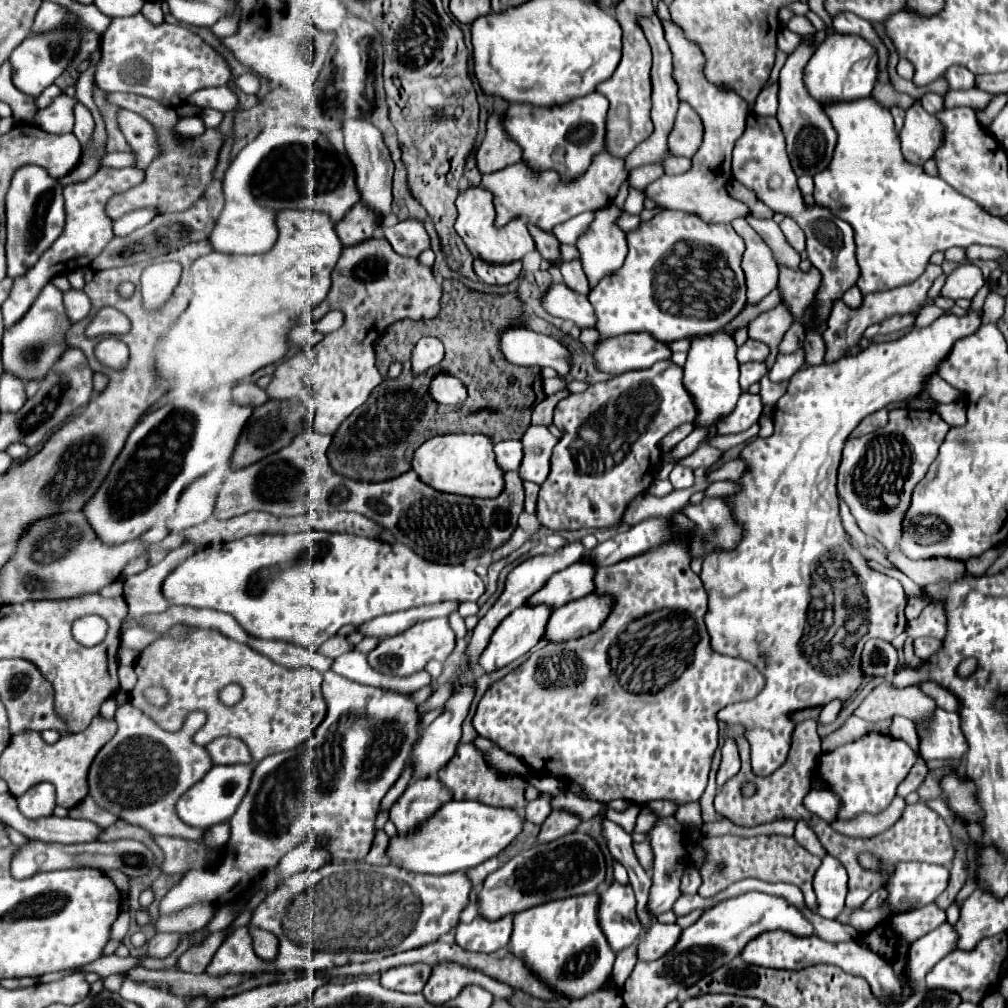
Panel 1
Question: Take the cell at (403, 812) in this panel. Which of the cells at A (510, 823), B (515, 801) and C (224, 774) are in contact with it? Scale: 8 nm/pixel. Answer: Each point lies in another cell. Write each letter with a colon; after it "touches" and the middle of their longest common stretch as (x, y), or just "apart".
A: touches (424, 818)
B: touches (444, 786)
C: apart

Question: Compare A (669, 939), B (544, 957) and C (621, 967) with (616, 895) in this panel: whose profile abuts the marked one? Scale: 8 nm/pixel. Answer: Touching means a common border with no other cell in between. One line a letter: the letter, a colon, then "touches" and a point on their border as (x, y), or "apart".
A: touches (639, 936)
B: touches (600, 928)
C: touches (624, 948)

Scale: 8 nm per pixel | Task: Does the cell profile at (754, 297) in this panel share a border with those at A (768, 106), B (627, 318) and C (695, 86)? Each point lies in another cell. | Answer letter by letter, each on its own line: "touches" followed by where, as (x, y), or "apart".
A: apart
B: touches (741, 261)
C: touches (737, 219)

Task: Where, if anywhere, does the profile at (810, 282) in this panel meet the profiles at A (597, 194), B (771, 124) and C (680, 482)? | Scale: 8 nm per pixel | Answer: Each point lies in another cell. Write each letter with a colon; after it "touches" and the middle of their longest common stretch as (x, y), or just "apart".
A: apart
B: touches (821, 280)
C: apart

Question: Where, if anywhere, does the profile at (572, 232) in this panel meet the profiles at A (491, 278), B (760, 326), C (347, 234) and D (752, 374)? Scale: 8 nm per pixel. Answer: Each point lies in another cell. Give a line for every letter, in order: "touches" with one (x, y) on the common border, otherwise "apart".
A: apart
B: apart
C: apart
D: apart

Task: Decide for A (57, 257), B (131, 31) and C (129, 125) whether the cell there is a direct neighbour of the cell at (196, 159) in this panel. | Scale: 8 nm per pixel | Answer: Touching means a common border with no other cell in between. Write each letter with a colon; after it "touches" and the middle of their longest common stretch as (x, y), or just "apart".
A: touches (120, 194)
B: touches (144, 97)
C: touches (153, 127)

